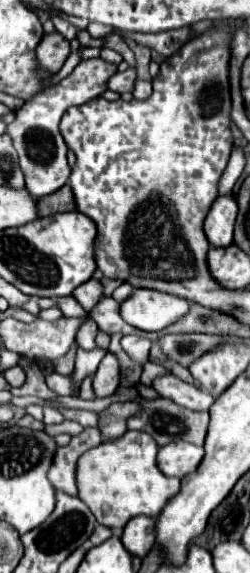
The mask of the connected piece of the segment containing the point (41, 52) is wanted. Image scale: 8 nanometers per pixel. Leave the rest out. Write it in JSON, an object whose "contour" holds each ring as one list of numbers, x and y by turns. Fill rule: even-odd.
{"contour":[[51,32,51,34,43,36,39,50,37,50,37,58,39,58,39,64,43,70,55,74,65,64,69,52,71,52,69,40,59,32]]}

